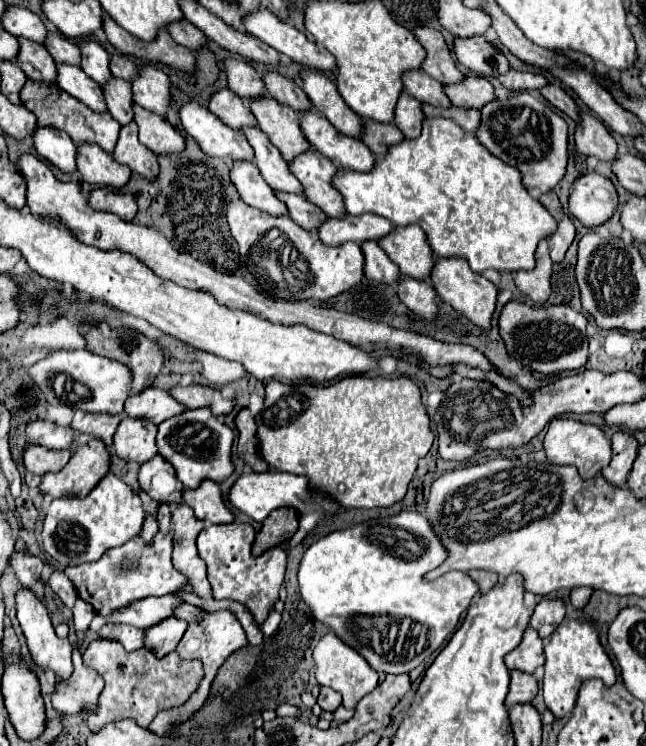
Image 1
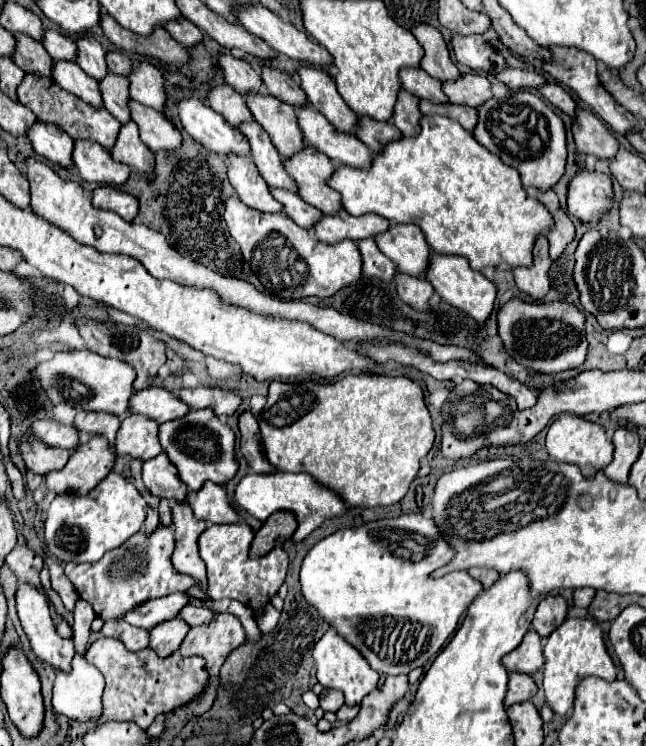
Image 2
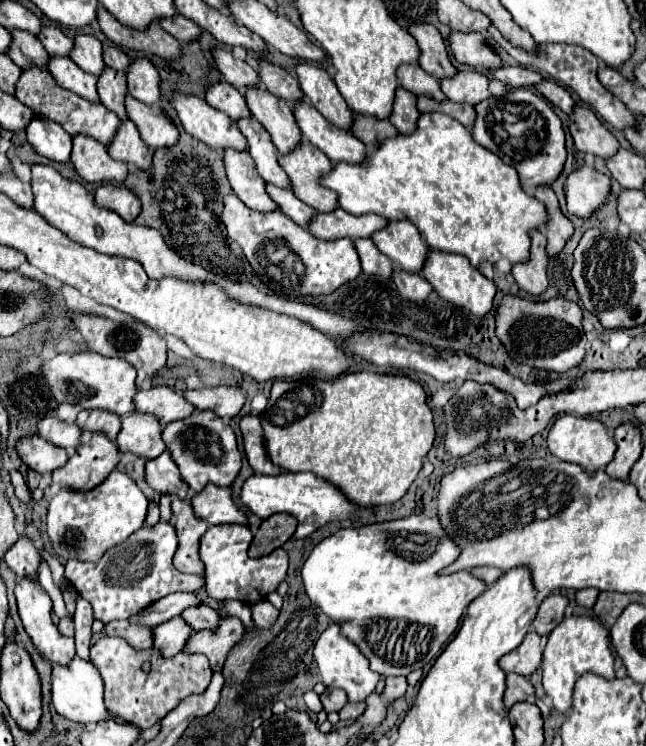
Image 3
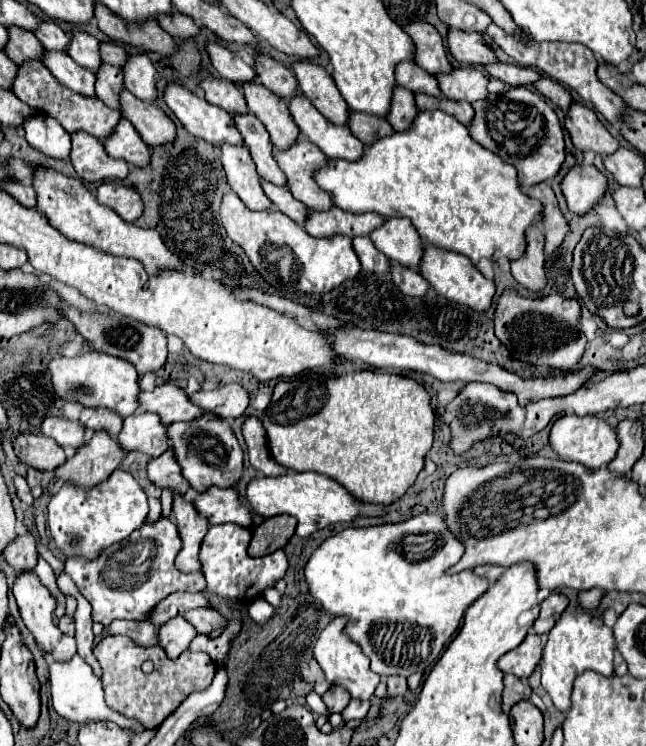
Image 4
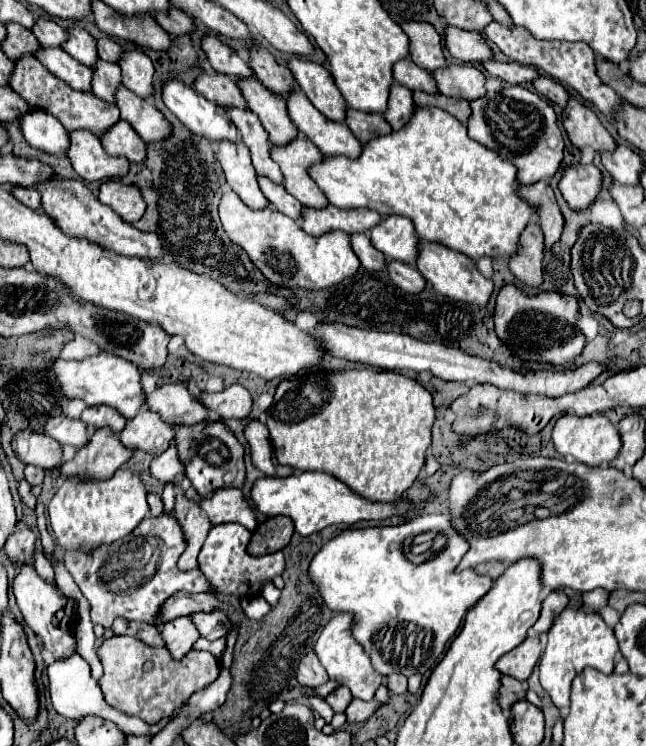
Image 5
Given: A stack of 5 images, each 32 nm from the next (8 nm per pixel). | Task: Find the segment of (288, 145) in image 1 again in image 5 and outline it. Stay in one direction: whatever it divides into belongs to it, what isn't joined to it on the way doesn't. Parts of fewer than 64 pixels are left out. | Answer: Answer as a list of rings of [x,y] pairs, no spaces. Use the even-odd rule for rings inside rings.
[[[248,76],[248,80],[236,80],[236,84],[242,90],[248,108],[260,118],[270,142],[280,146],[288,144],[298,130],[286,112],[284,96],[264,88],[256,76]]]

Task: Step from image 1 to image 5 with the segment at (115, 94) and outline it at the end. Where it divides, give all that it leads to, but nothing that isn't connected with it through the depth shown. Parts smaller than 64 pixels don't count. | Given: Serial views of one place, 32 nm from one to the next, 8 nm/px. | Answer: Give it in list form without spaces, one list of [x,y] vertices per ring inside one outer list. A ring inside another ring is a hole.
[[[98,60],[96,68],[92,70],[92,92],[108,102],[114,102],[114,92],[122,82],[120,66],[108,64],[106,60]]]

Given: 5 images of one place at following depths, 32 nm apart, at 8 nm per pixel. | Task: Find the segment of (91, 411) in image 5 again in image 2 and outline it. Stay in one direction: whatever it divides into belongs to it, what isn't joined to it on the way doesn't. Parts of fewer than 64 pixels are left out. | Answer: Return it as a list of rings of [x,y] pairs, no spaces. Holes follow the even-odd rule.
[[[80,410],[76,414],[74,426],[80,432],[90,432],[90,434],[106,436],[108,442],[114,444],[116,432],[120,428],[120,418],[114,416],[114,414],[108,414],[108,412],[86,412],[86,410]]]

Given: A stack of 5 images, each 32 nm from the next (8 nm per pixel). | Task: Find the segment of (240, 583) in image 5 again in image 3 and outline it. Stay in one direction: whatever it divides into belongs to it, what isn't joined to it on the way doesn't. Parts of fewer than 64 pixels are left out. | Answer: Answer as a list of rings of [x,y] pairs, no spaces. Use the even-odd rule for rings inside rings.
[[[222,524],[210,526],[200,540],[200,560],[204,562],[204,578],[208,580],[208,594],[218,600],[240,600],[244,604],[256,604],[264,600],[268,592],[276,590],[288,570],[288,556],[282,548],[262,558],[248,558],[248,546],[252,532],[248,526]]]

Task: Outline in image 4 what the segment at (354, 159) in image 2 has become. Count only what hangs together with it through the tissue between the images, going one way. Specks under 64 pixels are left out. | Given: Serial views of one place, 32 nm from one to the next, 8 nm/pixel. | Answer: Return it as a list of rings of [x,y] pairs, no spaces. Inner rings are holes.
[[[302,92],[290,100],[288,108],[300,132],[312,144],[316,144],[326,154],[326,158],[358,160],[364,154],[364,144],[352,136],[348,126],[338,126],[326,120]]]

